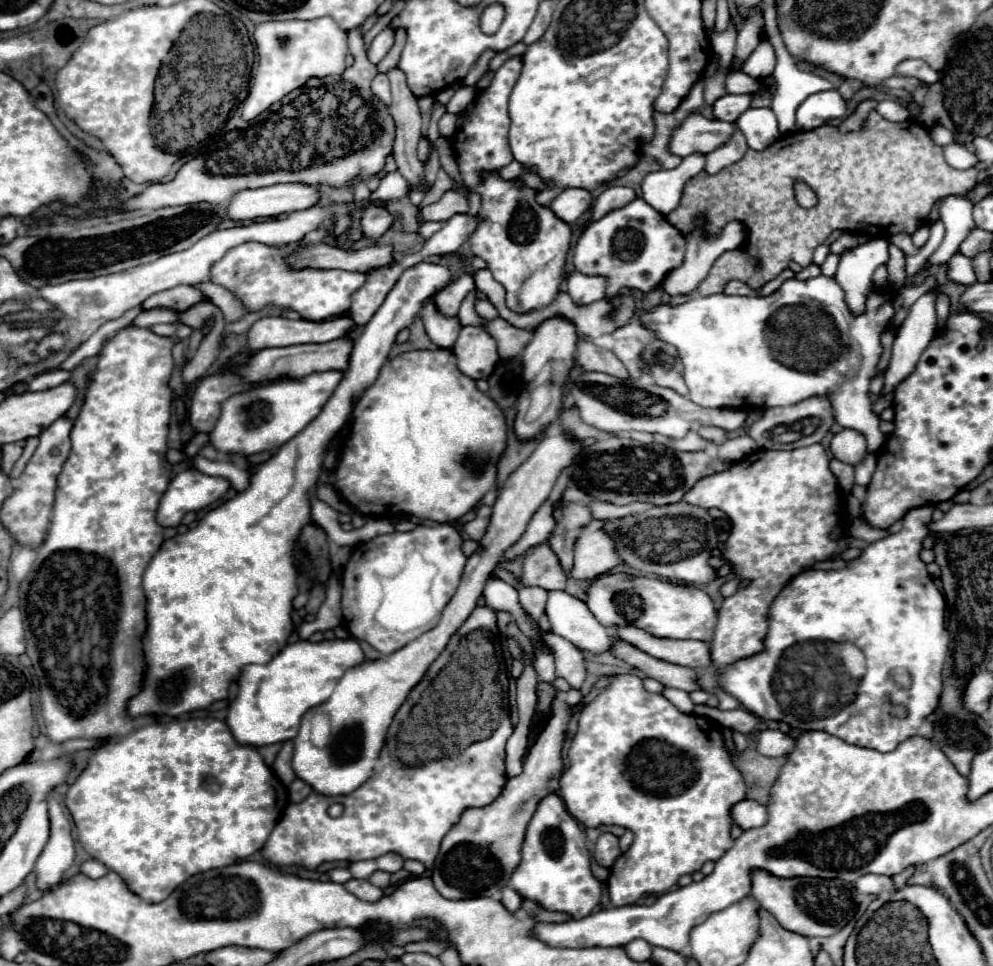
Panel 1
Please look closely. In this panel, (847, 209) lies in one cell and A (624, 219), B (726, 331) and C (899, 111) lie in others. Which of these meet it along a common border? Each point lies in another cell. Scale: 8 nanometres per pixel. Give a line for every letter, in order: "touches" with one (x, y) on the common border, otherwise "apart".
A: touches (674, 226)
B: touches (709, 294)
C: touches (890, 120)

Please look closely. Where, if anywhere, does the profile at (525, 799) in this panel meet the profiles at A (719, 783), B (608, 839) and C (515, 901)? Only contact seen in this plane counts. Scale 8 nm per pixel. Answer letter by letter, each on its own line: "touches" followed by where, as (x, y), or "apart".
A: touches (561, 773)
B: apart
C: touches (501, 890)

